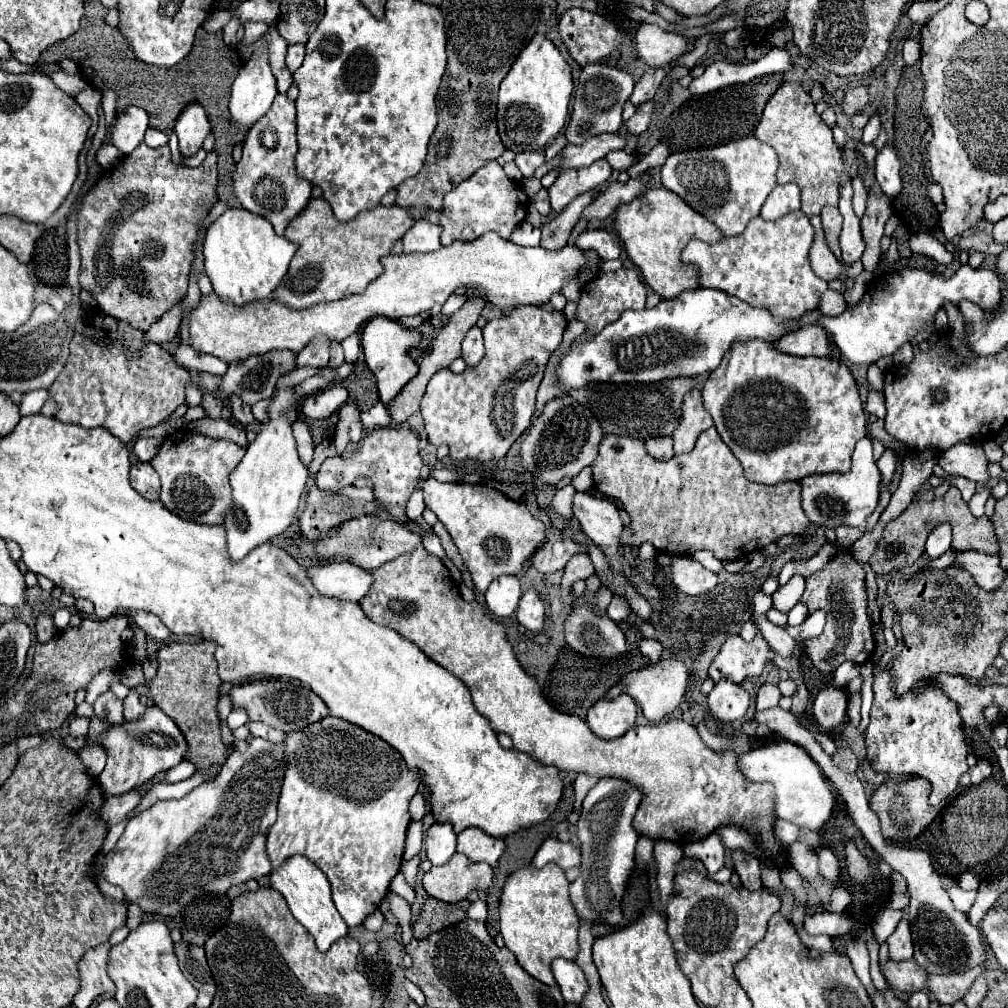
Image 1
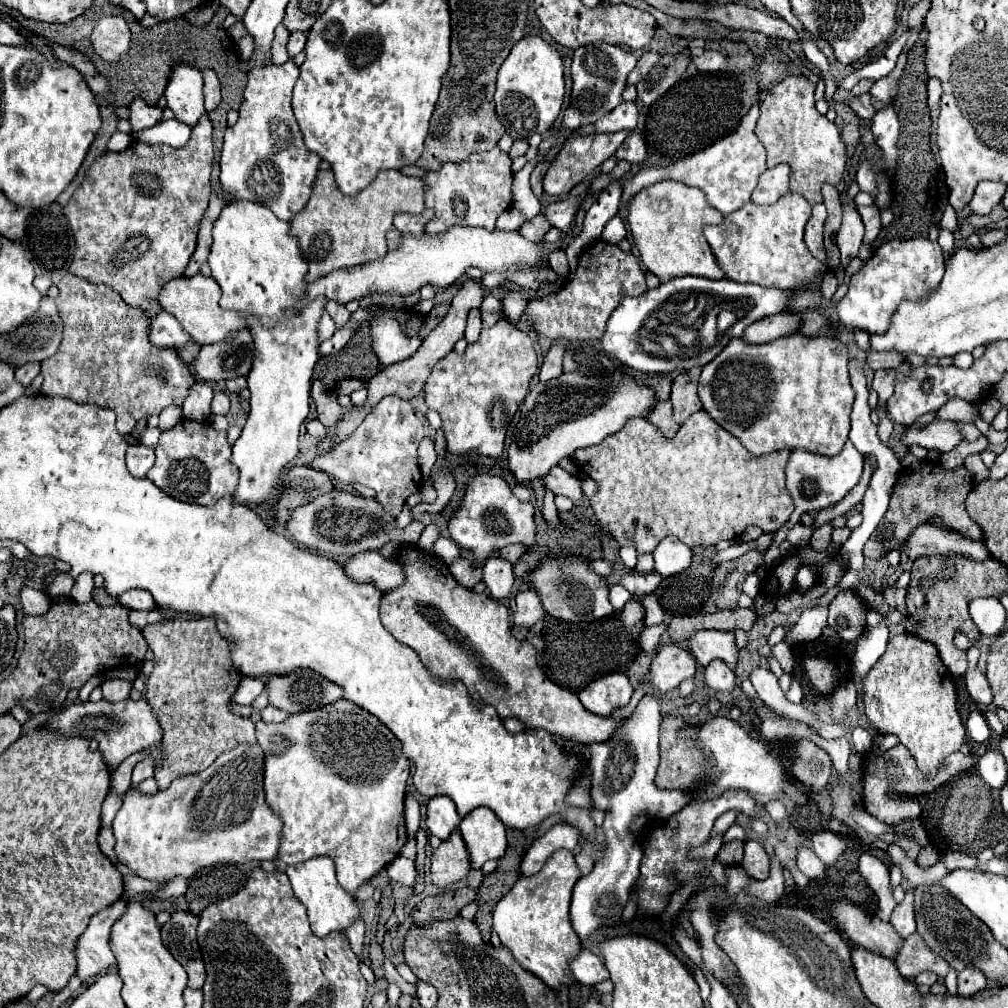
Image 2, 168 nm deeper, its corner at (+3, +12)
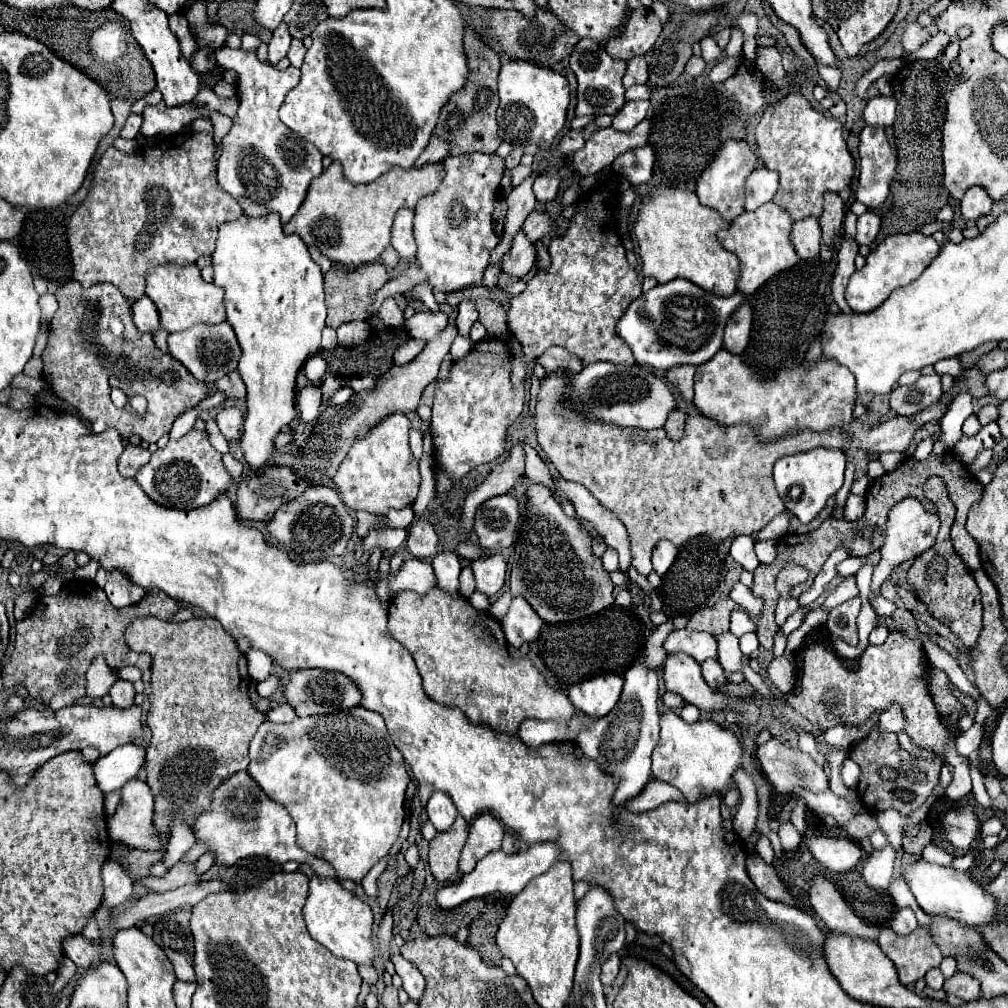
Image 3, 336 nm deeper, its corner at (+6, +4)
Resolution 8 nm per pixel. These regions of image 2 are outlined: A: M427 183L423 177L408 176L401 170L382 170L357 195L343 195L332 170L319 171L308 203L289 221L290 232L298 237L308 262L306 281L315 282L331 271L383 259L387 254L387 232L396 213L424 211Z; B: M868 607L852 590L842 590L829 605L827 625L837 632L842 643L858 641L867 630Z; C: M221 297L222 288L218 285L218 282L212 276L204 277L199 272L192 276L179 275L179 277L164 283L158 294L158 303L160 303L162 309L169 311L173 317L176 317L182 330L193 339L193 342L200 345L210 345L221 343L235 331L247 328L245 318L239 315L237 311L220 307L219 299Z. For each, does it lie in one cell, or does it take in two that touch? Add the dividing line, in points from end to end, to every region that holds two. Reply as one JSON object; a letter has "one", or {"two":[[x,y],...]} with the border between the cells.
{"A":"one","B":"one","C":"one"}

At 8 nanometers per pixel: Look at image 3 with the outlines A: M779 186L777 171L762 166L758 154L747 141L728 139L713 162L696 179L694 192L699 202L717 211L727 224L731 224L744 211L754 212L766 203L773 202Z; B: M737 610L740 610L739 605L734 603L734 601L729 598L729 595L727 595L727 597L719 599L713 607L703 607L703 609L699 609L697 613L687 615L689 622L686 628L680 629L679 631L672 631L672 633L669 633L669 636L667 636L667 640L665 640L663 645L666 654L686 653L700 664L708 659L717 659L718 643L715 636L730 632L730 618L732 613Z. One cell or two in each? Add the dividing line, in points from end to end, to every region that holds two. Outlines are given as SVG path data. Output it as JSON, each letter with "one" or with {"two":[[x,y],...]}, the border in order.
{"A":{"two":[[760,165],[745,179],[745,210]]},"B":{"two":[[685,628],[705,631],[714,636]]}}

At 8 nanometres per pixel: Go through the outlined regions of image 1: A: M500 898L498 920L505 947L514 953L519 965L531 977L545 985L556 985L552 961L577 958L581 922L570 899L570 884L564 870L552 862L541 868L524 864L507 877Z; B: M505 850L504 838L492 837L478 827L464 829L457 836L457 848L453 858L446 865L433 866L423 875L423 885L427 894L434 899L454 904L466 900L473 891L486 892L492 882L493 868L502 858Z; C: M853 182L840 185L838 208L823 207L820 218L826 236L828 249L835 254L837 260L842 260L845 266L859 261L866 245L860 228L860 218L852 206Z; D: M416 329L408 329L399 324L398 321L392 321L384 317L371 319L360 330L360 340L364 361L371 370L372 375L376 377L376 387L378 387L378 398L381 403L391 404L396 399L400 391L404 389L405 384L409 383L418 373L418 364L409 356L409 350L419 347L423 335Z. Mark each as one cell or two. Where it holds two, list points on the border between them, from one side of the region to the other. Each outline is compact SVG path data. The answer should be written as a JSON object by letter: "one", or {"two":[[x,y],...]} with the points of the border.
{"A":"one","B":{"two":[[456,852],[461,852],[474,862],[484,861],[491,866]]},"C":{"two":[[838,208],[842,219],[839,233],[839,248],[842,259]]},"D":"one"}

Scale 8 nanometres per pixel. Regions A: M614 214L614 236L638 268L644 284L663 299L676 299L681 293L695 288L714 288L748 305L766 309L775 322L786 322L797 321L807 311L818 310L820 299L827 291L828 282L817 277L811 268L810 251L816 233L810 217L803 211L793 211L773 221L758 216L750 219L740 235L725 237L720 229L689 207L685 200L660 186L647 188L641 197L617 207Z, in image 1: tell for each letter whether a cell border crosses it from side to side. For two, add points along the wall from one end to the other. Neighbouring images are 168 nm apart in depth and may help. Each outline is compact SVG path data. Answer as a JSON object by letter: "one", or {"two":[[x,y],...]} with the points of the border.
{"A":{"two":[[724,236],[714,242],[692,239],[682,249],[680,262],[694,268],[698,287]]}}

